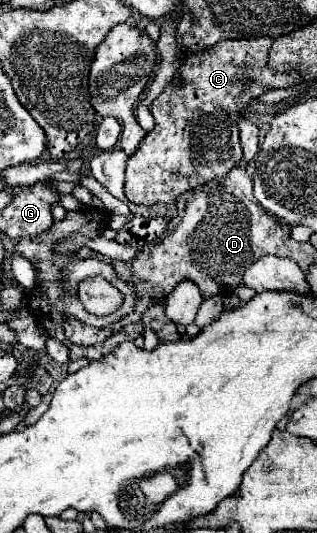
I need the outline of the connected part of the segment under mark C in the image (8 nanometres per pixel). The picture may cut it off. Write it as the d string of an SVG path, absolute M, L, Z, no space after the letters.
M257 37L257 39L237 39L237 41L221 41L215 47L203 49L199 53L185 53L189 59L177 71L181 77L181 85L169 83L165 91L153 101L151 115L155 117L155 127L141 141L139 149L127 159L125 169L125 197L135 205L155 205L155 203L175 203L177 197L185 191L193 191L209 181L223 179L233 167L243 159L237 119L241 117L241 107L245 107L251 99L257 99L261 93L289 87L299 81L297 73L279 73L267 67L267 53L271 49L273 39Z

